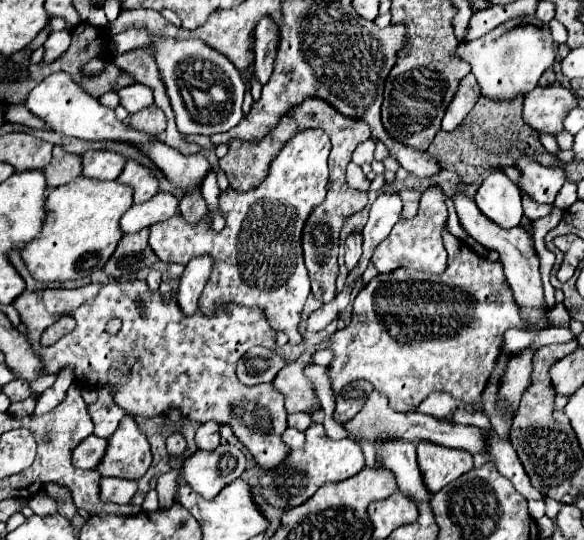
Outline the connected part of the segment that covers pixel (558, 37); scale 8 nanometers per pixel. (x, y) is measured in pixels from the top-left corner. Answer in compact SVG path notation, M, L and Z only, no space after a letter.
M554 19L554 21L550 21L548 25L550 25L550 31L552 31L552 39L554 39L554 43L558 43L558 45L566 43L566 37L568 37L566 27L564 27L562 23L558 23L556 19Z

